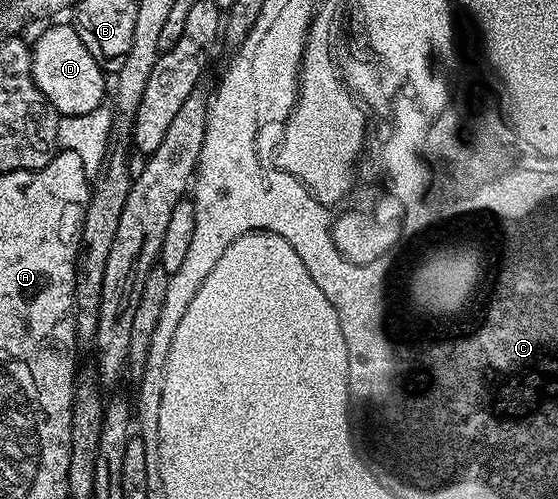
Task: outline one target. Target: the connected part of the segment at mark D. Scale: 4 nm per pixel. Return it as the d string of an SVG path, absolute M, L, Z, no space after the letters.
M70 22L55 23L52 27L47 27L39 36L35 43L30 44L31 49L31 80L41 89L43 96L54 105L60 116L90 113L93 109L104 106L103 94L108 94L109 79L103 76L104 68L94 59L93 53L85 47L81 38L75 32Z

